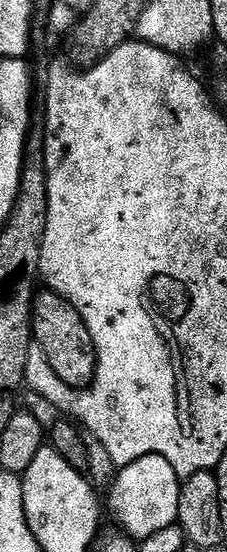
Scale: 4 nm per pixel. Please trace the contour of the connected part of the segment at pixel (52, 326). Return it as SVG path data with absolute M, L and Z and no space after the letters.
M48 289L38 290L33 300L33 342L36 350L45 354L42 355L44 362L66 388L84 389L93 382L97 375L97 354L91 333L75 305Z

